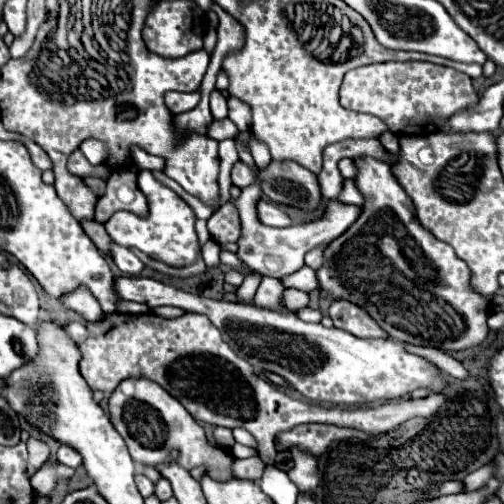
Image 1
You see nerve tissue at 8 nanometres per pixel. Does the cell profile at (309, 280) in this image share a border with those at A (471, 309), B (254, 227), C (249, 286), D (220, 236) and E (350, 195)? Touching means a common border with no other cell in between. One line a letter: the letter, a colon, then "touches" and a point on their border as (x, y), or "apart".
A: touches (317, 278)
B: touches (294, 272)
C: apart
D: apart
E: apart

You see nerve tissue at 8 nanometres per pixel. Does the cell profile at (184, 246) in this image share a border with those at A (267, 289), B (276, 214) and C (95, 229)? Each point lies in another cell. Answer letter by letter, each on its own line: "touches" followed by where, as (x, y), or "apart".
A: apart
B: apart
C: touches (107, 233)

